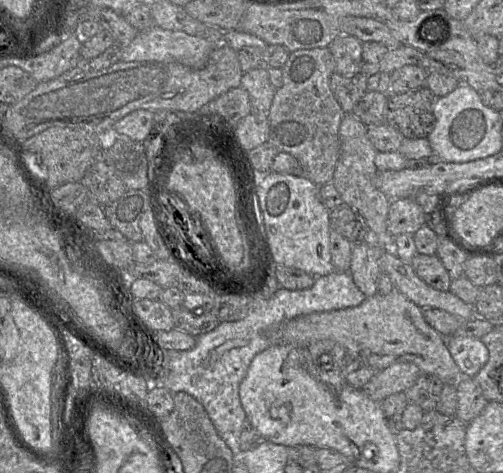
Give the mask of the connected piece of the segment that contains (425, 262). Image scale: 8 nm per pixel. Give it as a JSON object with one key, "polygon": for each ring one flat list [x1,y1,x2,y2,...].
{"polygon":[[417,252,411,260,411,266,429,286,440,291,449,291,452,278,436,254,425,255]]}

